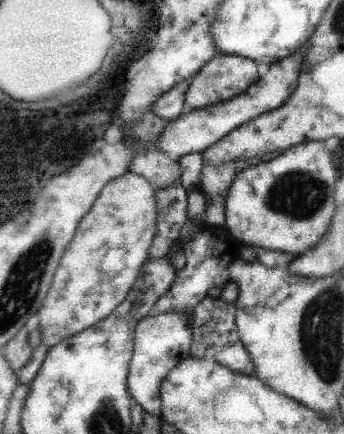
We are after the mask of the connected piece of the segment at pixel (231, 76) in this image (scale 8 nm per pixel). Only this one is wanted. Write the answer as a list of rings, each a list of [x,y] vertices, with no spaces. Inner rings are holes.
[[[217,54],[189,82],[189,88],[185,92],[186,108],[190,110],[205,108],[241,95],[259,79],[257,66],[255,61],[241,56]]]

